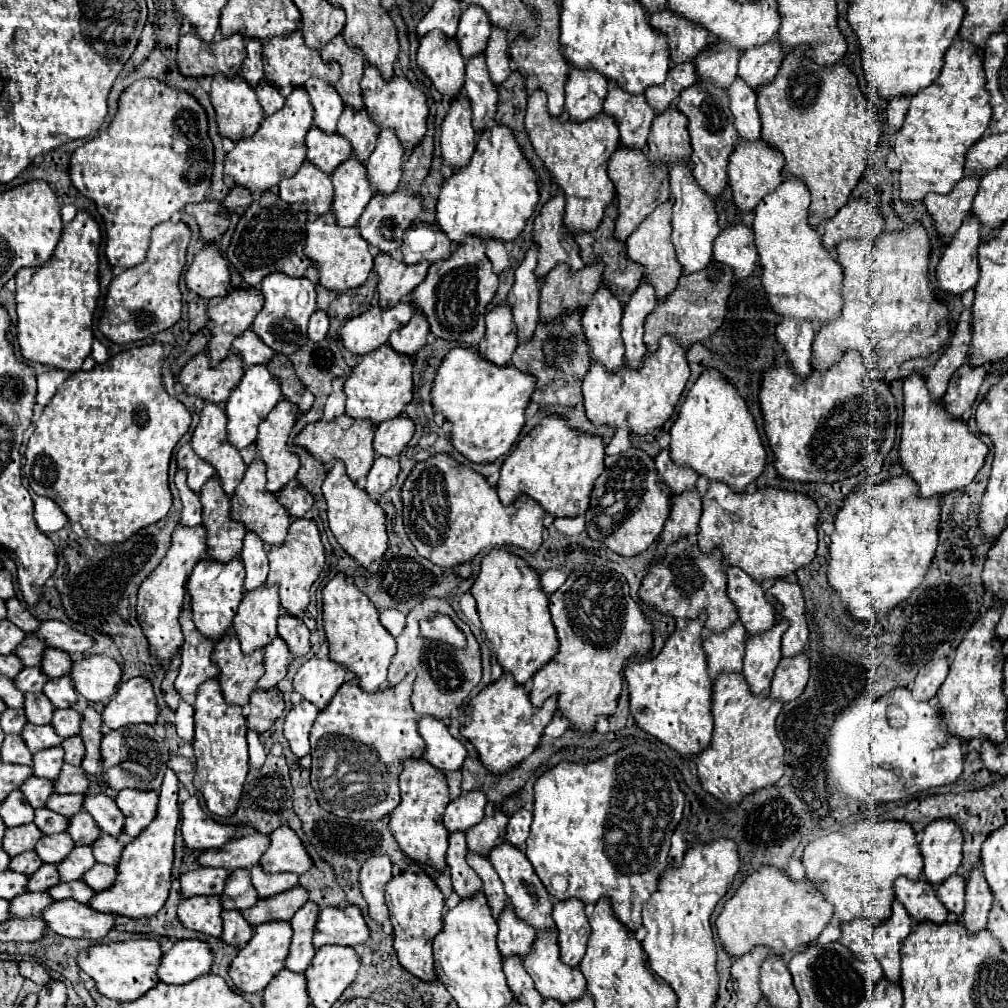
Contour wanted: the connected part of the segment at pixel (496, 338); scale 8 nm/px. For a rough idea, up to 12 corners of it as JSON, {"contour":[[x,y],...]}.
{"contour":[[511,308],[485,316],[483,358],[507,366],[517,348]]}

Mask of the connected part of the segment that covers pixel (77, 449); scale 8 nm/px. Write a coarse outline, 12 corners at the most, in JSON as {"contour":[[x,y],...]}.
{"contour":[[169,344],[57,388],[29,488],[119,544],[171,508]]}

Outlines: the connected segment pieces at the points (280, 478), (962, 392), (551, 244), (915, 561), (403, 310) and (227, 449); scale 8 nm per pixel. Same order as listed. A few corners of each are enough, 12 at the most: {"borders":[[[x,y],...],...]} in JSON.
{"borders":[[[281,400],[259,426],[255,446],[271,494],[295,478],[287,448],[297,406]],[[967,362],[953,374],[943,396],[951,418],[971,412],[985,366]],[[559,192],[533,222],[535,274],[567,264],[581,270],[579,246],[563,226]],[[907,474],[847,496],[827,580],[879,622],[935,556],[941,496]],[[409,302],[373,306],[351,318],[339,334],[357,356],[387,344],[415,310]],[[207,402],[191,448],[233,496],[245,464],[225,440],[225,410]]]}

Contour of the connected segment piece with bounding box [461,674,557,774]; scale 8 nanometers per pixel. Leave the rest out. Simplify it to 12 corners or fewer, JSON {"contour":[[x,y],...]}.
{"contour":[[509,674],[479,692],[461,734],[491,774],[537,748],[557,710]]}

